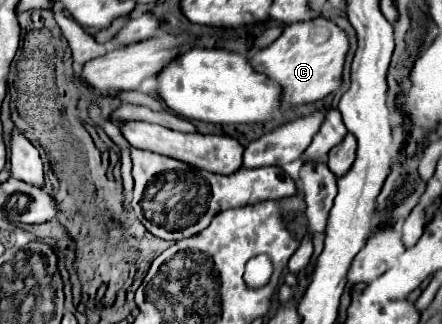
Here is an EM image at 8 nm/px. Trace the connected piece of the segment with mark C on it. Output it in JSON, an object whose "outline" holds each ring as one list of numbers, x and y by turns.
{"outline":[[316,17,310,21,286,25,282,35,272,45,256,51,254,55,248,57,248,61,256,73,266,75,280,85,282,89,280,99,284,105,302,105,320,101,326,95,338,91,346,51,348,51,346,33,336,23,324,17]]}

